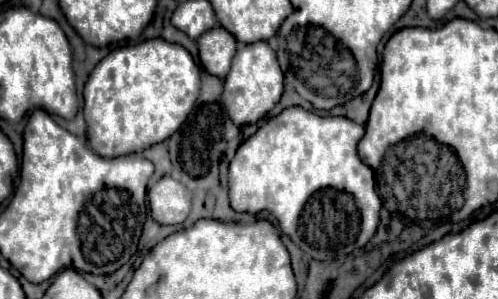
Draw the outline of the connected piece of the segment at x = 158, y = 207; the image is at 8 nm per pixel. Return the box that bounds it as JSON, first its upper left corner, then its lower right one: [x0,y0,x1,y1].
[148,175,192,225]

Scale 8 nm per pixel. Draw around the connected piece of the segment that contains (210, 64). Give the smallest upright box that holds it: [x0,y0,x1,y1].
[198,25,236,79]

